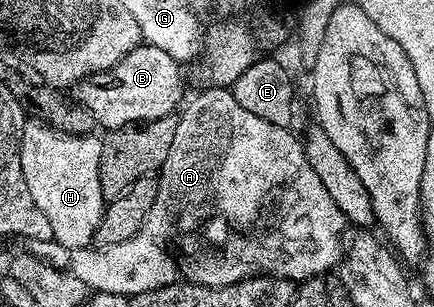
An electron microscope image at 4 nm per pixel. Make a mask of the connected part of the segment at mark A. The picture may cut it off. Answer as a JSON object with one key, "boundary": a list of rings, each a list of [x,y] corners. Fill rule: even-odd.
{"boundary":[[[208,85],[204,89],[201,95],[194,96],[192,100],[189,98],[179,112],[174,129],[174,142],[171,143],[170,153],[166,153],[166,161],[158,172],[158,197],[154,197],[154,205],[150,205],[150,213],[146,213],[146,221],[142,221],[142,229],[138,229],[138,233],[134,233],[132,238],[134,253],[144,255],[150,261],[154,255],[160,255],[160,251],[164,251],[164,255],[168,255],[166,266],[168,271],[172,271],[170,283],[179,283],[181,280],[192,281],[192,271],[196,271],[200,276],[194,281],[204,287],[225,287],[242,279],[248,279],[251,275],[276,275],[279,279],[303,281],[331,272],[346,251],[345,244],[343,242],[340,244],[346,220],[338,205],[334,205],[330,193],[326,193],[326,185],[322,185],[310,161],[306,161],[303,142],[299,138],[292,139],[291,130],[272,127],[270,121],[262,121],[262,117],[254,117],[254,113],[242,109],[242,105],[238,105],[229,88]],[[247,123],[252,125],[252,128],[249,129],[248,135],[244,135],[244,126]]]}

